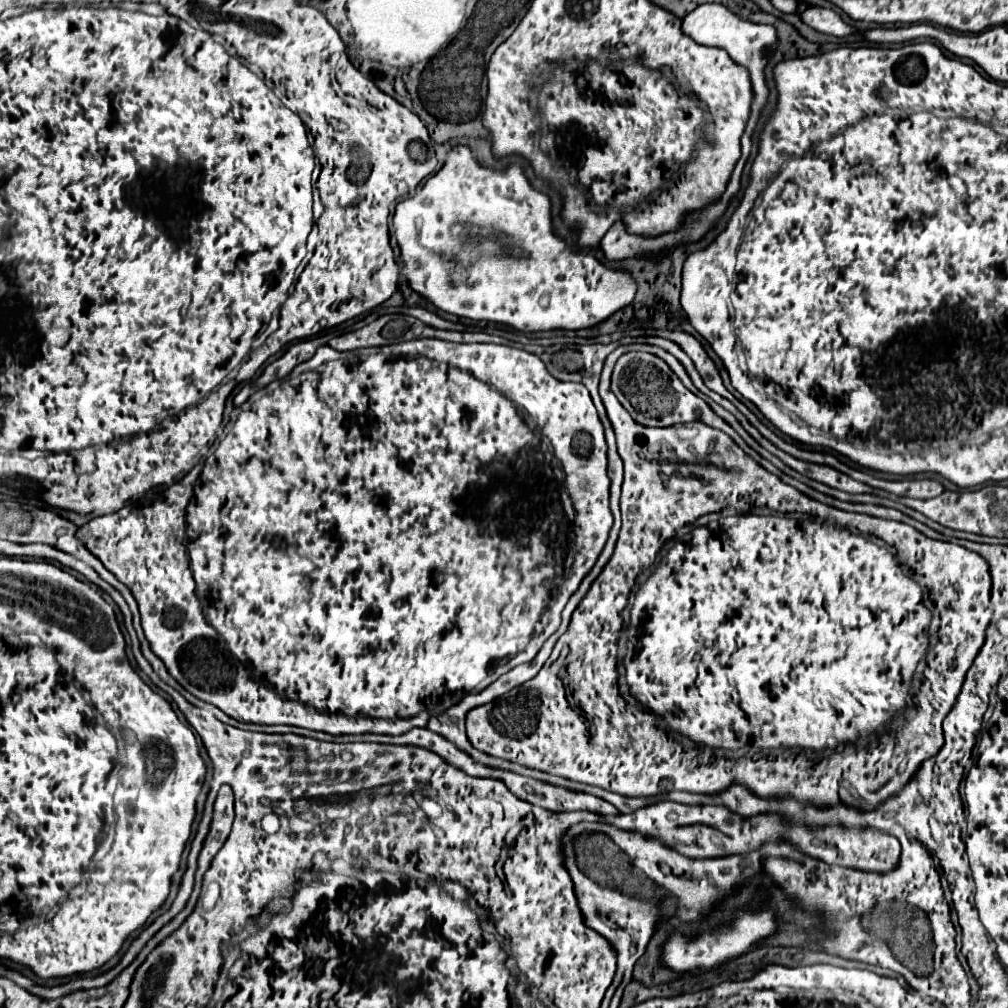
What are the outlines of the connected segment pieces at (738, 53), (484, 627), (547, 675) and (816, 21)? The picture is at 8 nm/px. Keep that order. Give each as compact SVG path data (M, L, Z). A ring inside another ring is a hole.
M701 4L681 20L681 30L689 38L693 38L697 44L723 48L733 58L733 62L739 62L741 66L745 66L747 72L749 72L751 90L753 90L753 106L751 106L751 110L759 112L765 106L765 98L769 96L769 90L767 90L767 84L765 84L763 70L765 70L765 64L767 64L769 52L773 50L773 46L777 42L773 26L745 22L745 20L737 18L733 12L729 12L721 4Z
M421 338L421 348L419 348L419 346L415 346L415 348L413 348L413 346L415 346L415 344L413 344L413 342L409 342L409 344L407 344L407 354L413 354L413 352L415 352L415 354L425 354L425 356L409 356L409 355L407 355L407 356L401 356L401 358L400 358L400 357L399 357L399 358L393 358L393 357L391 357L391 350L392 350L392 349L391 349L391 346L389 346L389 347L386 347L386 349L385 349L385 346L381 346L381 347L370 347L370 348L359 348L359 350L353 350L353 352L338 352L338 351L336 351L336 350L334 350L334 349L333 349L333 348L331 348L331 347L330 347L330 346L329 346L329 345L323 345L323 346L320 346L320 347L319 347L319 348L318 348L318 349L317 349L317 351L316 351L316 353L315 353L315 354L314 354L314 356L313 356L313 357L312 357L312 358L311 358L311 359L309 359L309 360L307 360L307 362L303 362L303 363L301 363L301 364L299 364L299 366L297 366L297 368L295 368L295 370L292 370L292 372L291 372L291 373L290 373L290 374L289 374L289 376L285 376L285 378L281 378L281 380L275 380L275 382L271 382L271 384L269 384L269 386L267 386L267 388L263 388L263 390L259 390L259 394L257 394L257 398L255 398L255 400L253 400L253 404L251 404L251 406L249 406L249 408L247 408L247 410L241 410L241 412L239 412L239 416L237 416L237 420L235 420L235 424L233 424L233 428L231 428L231 432L229 432L229 434L227 434L227 436L225 436L225 438L223 438L223 440L221 440L221 442L219 442L219 446L217 446L217 450L215 450L215 452L213 452L213 454L211 454L211 456L209 456L209 458L207 458L207 460L206 460L206 457L202 457L202 458L201 458L201 460L200 460L200 462L199 462L199 463L198 463L198 464L196 464L196 465L195 465L195 466L194 466L194 467L193 467L193 468L192 468L192 469L191 469L191 470L190 470L190 471L189 471L189 472L188 472L188 473L187 473L187 476L183 476L183 480L179 480L179 482L175 482L175 484L173 484L173 486L169 486L169 488L167 488L167 490L163 490L163 492L161 492L161 494L157 494L157 498L155 498L155 500L151 500L151 502L139 502L139 504L131 504L131 506L125 506L125 508L121 508L121 510L119 510L119 512L115 512L115 514L109 514L109 516L99 516L99 518L93 518L93 520L91 520L91 522L87 522L87 524L85 524L85 526L83 526L83 528L79 528L79 530L77 530L77 538L81 538L81 542L83 542L83 544L85 544L85 548L87 548L87 550L89 550L89 552L91 552L91 554L93 554L93 556L97 556L97 558L99 558L99 560L101 560L101 562L103 562L103 566L105 566L105 568L107 568L107 570L109 570L109 572L111 572L111 574L115 574L115 578L117 578L117 580L119 580L119 582L123 582L123 584L125 584L125 586L127 586L127 588L129 588L129 590L131 590L131 592L133 592L133 596L135 596L135 600L137 600L137 604L139 604L139 612L141 612L141 622L143 622L143 630L145 630L145 636L147 636L147 640L149 640L149 644L151 644L151 650L153 650L153 652L155 652L155 654L157 654L157 656L159 656L159 658L161 658L161 660L163 660L163 662L165 662L165 666L167 666L167 670L169 670L169 674L171 674L171 676L173 676L173 678L175 678L175 680L177 680L177 682L179 682L179 684L181 684L181 686L183 686L183 688L185 688L185 690L189 690L189 692L191 692L191 694L193 694L193 696L197 696L197 698L199 698L199 700L205 700L205 702L209 702L209 704L213 704L213 706L217 706L217 708L221 708L221 710L223 710L223 712L225 712L225 714L227 714L227 716L231 716L231 718L235 718L235 720L241 720L241 722L255 722L255 724L293 724L293 726L301 726L301 728L309 728L309 730L321 730L321 732L327 732L327 734L333 734L333 736L339 736L339 734L367 734L367 732L371 732L371 734L389 734L389 736L397 736L397 734L405 734L405 732L409 732L409 730L411 730L411 728L415 728L415 726L419 726L419 728L425 728L425 726L427 726L427 722L429 722L429 718L431 718L431 716L437 716L437 714L443 714L443 712L445 712L445 710L447 710L447 708L451 708L451 706L453 706L453 704L457 704L457 702L461 702L461 698L463 698L463 696L467 696L467 694L469 694L469 692L481 692L481 690L483 690L483 688L487 688L487 686L489 686L489 684L491 684L491 682L495 682L495 680L497 680L497 678L499 678L499 676L501 676L501 674L505 674L505 672L509 672L509 670L513 670L513 668L515 668L515 666L519 666L519 664L523 664L523 662L531 662L531 660L533 660L533 658L535 658L535 656L537 656L537 652L539 652L539 648L541 648L541 646L543 646L543 642L545 642L545 640L547 640L547 638L549 638L549 636L551 636L551 634L553 634L553 632L555 632L555 630L557 630L557 628L559 628L559 624L561 624L561 612L563 612L563 608L565 608L565 604L567 604L567 600L569 600L569 598L571 598L571 594L573 594L573 592L575 592L575 590L577 590L577 588L579 588L579 584L581 584L581 580L583 580L583 578L585 578L585 576L587 576L587 574L589 574L589 572L591 572L591 568L593 568L593 564L595 564L595 562L597 562L597 558L599 558L599 554L601 554L601 550L603 550L603 546L605 546L605 542L607 542L607 536L609 536L609 530L611 530L611 526L613 526L613 514L611 514L611 510L609 510L609 476L607 476L607 444L605 444L605 434L603 434L603 424L601 424L601 420L599 420L599 416L597 416L597 410L595 410L595 406L593 406L593 400L591 400L591 396L589 396L589 390L587 390L587 388L585 388L585 386L581 386L581 384L577 384L577 382L561 382L561 380L555 380L555 378L553 378L553 376L551 376L551 374L549 374L549 372L547 372L547 368L545 368L545 364L543 364L543 362L541 362L541 360L539 360L539 358L537 358L537 356L533 356L533 354L529 354L529 352L525 352L525 350L517 350L517 348L509 348L509 346L499 346L499 344L455 344L455 342L445 342L445 340L435 340L435 338ZM319 350L333 350L333 352L337 352L337 359L339 359L339 354L341 354L341 358L347 358L347 357L348 357L348 356L359 356L359 360L357 360L357 362L359 362L359 364L349 364L349 360L333 360L333 358L331 358L331 354L329 354L329 358L325 358L325 360L329 360L329 361L330 361L330 360L331 360L331 362L329 362L329 366L325 366L325 370L313 370L313 369L315 369L315 368L317 368L317 367L318 367L318 366L319 366L319 365L321 365L321 363L326 363L326 362L323 362L323 360L319 360L319 358L317 358L317 356L319 356L319 354L321 354L321 352L319 352ZM541 434L543 434L543 436L545 436L545 438L547 438L547 440L549 440L549 442L551 442L551 446L553 446L553 452L555 452L555 456L557 456L557 458L559 458L559 460L561 460L561 462L559 462L559 460L557 460L557 458L555 458L555 456L553 456L553 452L551 452L551 456L549 456L549 450L551 450L551 446L549 446L549 444L547 444L547 442L545 442L545 440L543 440L543 436L541 436ZM519 470L523 470L523 478L529 478L529 486L523 486L523 478L519 478ZM185 522L187 522L187 540L189 540L189 548L187 548L187 546L185 546Z
M619 402L619 404L615 404L615 406L617 406L617 430L614 430L614 432L615 432L615 436L616 436L616 443L617 443L617 450L618 450L618 453L619 453L619 455L620 455L620 456L621 456L621 458L622 458L622 460L623 460L623 466L624 466L624 478L623 478L623 483L622 483L622 487L621 487L621 496L620 496L620 511L621 511L621 519L622 519L622 526L621 526L621 529L620 529L620 532L619 532L619 536L618 536L618 539L617 539L617 542L616 542L616 545L615 545L615 549L614 549L614 552L613 552L613 555L612 555L612 557L611 557L611 558L610 558L610 560L609 560L609 561L608 561L608 563L607 563L607 564L606 564L606 565L605 565L605 567L604 567L604 568L603 568L603 572L601 572L601 574L599 574L599 576L597 576L597 580L595 580L595 582L593 582L593 584L591 584L591 588L589 588L589 592L587 592L587 596L585 596L585 598L583 598L583 600L581 600L581 604L579 604L579 606L577 606L577 610L575 610L575 612L573 612L573 618L571 618L571 624L569 624L569 626L568 626L568 628L567 628L567 630L566 630L566 632L565 632L565 633L564 633L564 634L563 634L563 635L562 635L562 636L561 636L561 637L560 637L560 638L559 638L559 639L558 639L558 641L557 641L557 642L556 642L556 644L555 644L555 646L554 646L554 648L553 648L553 650L552 650L552 653L551 653L551 654L560 654L560 652L561 652L561 651L562 651L562 647L563 647L563 646L564 646L564 645L567 645L567 646L569 646L569 656L567 656L567 658L565 658L565 666L564 666L564 667L562 667L562 668L561 668L561 670L560 670L560 677L561 677L561 678L568 678L568 679L569 679L569 684L571 684L571 688L572 688L572 695L573 695L573 698L574 698L574 700L575 700L575 701L576 701L576 702L577 702L577 704L578 704L578 706L579 706L579 708L580 708L580 709L581 709L581 710L582 710L582 711L583 711L583 712L584 712L584 713L585 713L585 714L586 714L586 715L587 715L587 716L589 716L589 717L590 717L590 719L591 719L591 724L589 724L589 722L587 722L587 718L585 718L585 716L581 716L581 714L577 714L577 712L575 712L575 710L573 710L573 706L571 706L571 704L569 704L569 700L567 700L567 690L565 690L565 686L563 686L563 680L561 680L561 678L559 678L559 676L555 676L555 674L551 674L551 672L549 672L549 668L547 668L547 666L545 666L545 668L543 668L543 670L541 670L541 672L539 672L539 674L537 674L537 676L535 676L535 678L533 678L533 680L529 680L529 682L525 682L525 684L523 684L523 686L517 686L517 688L513 688L513 690L509 690L509 692L507 692L507 694L503 694L503 696L499 696L499 698L497 698L497 700L493 700L493 702L489 702L489 704L483 704L483 706L477 706L477 708L473 708L473 710L471 710L471 712L469 712L469 716L467 716L467 736L469 736L469 740L471 740L471 744L473 744L473 746L475 746L475 748L479 748L479 750L481 750L481 752L487 752L487 754L491 754L491 756L497 756L497 758L505 758L505 760L513 760L513 762L519 762L519 764L523 764L523 766L529 766L529 768L537 768L537 770L543 770L543 772L549 772L549 774L555 774L555 776L563 776L563 778L569 778L569 780L575 780L575 782L583 782L583 784L593 784L593 786L599 786L599 788L605 788L605 790L611 790L611 792L617 792L617 794L625 794L625 796L651 796L651 794L661 794L661 792L669 792L669 790L687 790L687 792L719 792L719 790L723 790L723 788L727 788L727 786L731 786L731 784L745 784L745 786L747 786L747 788L749 788L749 790L753 790L753 792L761 792L761 794L789 794L789 790L791 790L791 792L793 792L793 796L795 796L795 798L799 798L799 800L803 800L803 802L805 802L805 798L807 798L807 796L813 796L813 798L807 798L807 800L809 800L809 802L811 802L811 800L817 800L817 798L819 798L819 800L821 800L821 798L823 798L823 800L825 800L825 798L829 798L829 796L833 796L833 800L837 800L837 802L847 802L847 804L853 804L853 806L857 806L857 804L859 804L859 806L871 806L871 808L875 808L875 806L877 806L877 804L879 804L879 802L883 802L883 800L885 800L885 798L889 798L889 796L891 796L891 794L895 794L895 792L899 792L899 790L901 790L901 788L903 788L903 786L905 786L905 784L907 784L907 782L909 782L909 780L911 780L911 776L913 776L913 774L915 774L915 772L917 772L917 768L919 768L919 766L917 766L917 762L923 762L923 760L925 760L925 758L931 758L931 756L935 756L935 754L937 754L937 752L939 752L939 750L941 750L941 746L943 746L943 730L941 730L941 722L943 722L943 718L945 718L945 714L947 714L947 712L949 712L949 710L951 710L951 708L953 708L953 704L955 704L955 698L957 698L957 694L959 694L959 690L961 690L961 686L963 686L963 680L965 680L965 674L967 674L967 670L969 670L969 666L971 666L971 664L973 664L973 660L975 660L975 656L977 656L977 652L979 652L979 650L981 650L981 646L983 646L983 642L985 642L985 630L987 630L987 626L989 626L989 622L991 622L991 614L993 614L993 608L991 608L991 602L989 602L989 590L991 590L991 578L989 578L989 570L987 570L987 562L985 562L985 560L983 560L983 558L981 558L981 556L977 556L977 554L975 554L975 552L969 552L969 550L965 550L965 548L963 548L963 546L959 546L959 544L951 544L951 542L939 542L939 540L931 540L931 538L927 538L927 536L923 536L923 534L921 534L921 532L917 532L917 530L915 530L915 528L911 528L911 526L907 526L907 524L901 524L901 522L893 522L893 520L881 520L881 518L873 518L873 516L865 516L865 514L851 514L851 512L841 512L841 510L837 510L837 508L831 508L831 506L825 506L825 504L821 504L821 502L817 502L817 500L811 500L811 498L807 498L807 496L803 496L803 494L801 494L801 492L799 492L799 490L795 490L795 488L793 488L793 486L787 486L787 484L783 484L783 482L781 482L781 480L779 480L779 478L777 478L777 476L773 476L773 474L771 474L771 472L767 472L767 470L765 470L765 468L761 468L761 466L759 466L759 464L757 464L757 462L755 462L755 460L753 460L753 458L751 458L751 456L747 456L747 454L745 454L745 452L743 452L743 450L741 450L741 448L739 448L739 446L737 446L737 444L735 444L735 442L733 442L733 440L731 440L731 438L729 438L729 436L727 436L727 434L725 434L725 432L721 432L721 430L715 430L715 428L709 428L709 426L705 426L705 424L703 424L703 422L689 422L689 424L677 424L677 426L669 426L669 428L661 428L661 430L653 430L653 438L649 438L649 458L645 458L645 457L643 457L643 458L640 458L640 457L638 457L638 455L639 455L639 454L637 454L637 450L639 450L639 448L643 448L643 444L641 444L641 438L643 438L643 436L645 436L645 426L641 426L641 424L637 424L637 422L635 422L635 420L633 420L633 418L631 418L631 416L629 416L629 414L627 414L627 410L625 410L625 408L623 408L623 406L621 406L621 404L620 404L620 402ZM657 462L665 462L665 464L669 464L669 466L685 466L685 463L672 463L672 465L671 465L671 463L669 463L669 462L687 462L687 464L703 464L703 466L717 466L717 470L719 470L719 472L717 472L717 474L713 474L713 476L711 476L711 480L713 480L713 482L709 482L709 480L707 480L707 482L705 482L705 484L647 484L647 478L649 478L649 476L653 476L653 474L655 474L655 464L657 464ZM687 486L695 486L695 488L701 488L701 490L703 490L703 494L697 494L697 496L699 496L699 498L697 498L697 496L695 496L695 494L687 494ZM701 500L703 500L703 504L701 504L701 506L703 506L703 510L705 510L705 512L719 512L719 510L721 510L721 508L724 508L724 509L725 509L725 508L726 508L726 507L729 507L729 506L732 506L732 507L733 507L733 508L734 508L734 509L735 509L735 510L736 510L736 511L737 511L737 513L739 513L739 514L737 514L737 516L721 516L721 518L717 518L717 526L715 526L715 528L711 528L711 526L699 526L699 528L695 528L695 530L693 530L693 532L691 532L691 540L679 540L679 542L677 542L677 544L675 544L675 546L673 546L673 548L671 548L671 550L669 550L669 554L667 554L667 556L665 556L665 558L661 558L661 562L659 562L659 564L655 564L655 568L653 568L653 572L651 572L651 576L649 576L649 580L647 580L647 582L645 582L645 584L641 584L641 588L639 588L639 592L637 592L637 594L635 594L635 602L633 602L633 610L631 610L631 632L637 632L637 634L639 634L639 636L635 636L635 640L631 640L631 646L627 646L627 654L625 654L625 658L623 658L623 664L625 664L625 674L627 674L627 680L629 680L629 686L631 686L631 692L633 692L633 696L637 696L637 698L639 698L639 702L641 702L641 704L643 704L643 706L645 706L645 708L649 708L649 710L651 710L651 712L653 712L653 714L649 714L649 710L643 710L643 706L641 706L641 704L639 704L639 706L637 706L637 704L629 704L629 702L627 702L627 700L625 700L625 698L621 698L621 696L619 696L619 673L618 673L618 671L617 671L617 664L618 664L618 654L617 654L617 641L618 641L618 640L619 640L619 636L621 636L621 610L623 610L623 608L626 608L626 607L627 607L627 606L628 606L628 605L629 605L629 599L630 599L630 596L631 596L631 594L632 594L632 593L631 593L631 590L633 590L633 586L635 586L635 582L637 582L637 576L639 576L639 575L640 575L640 574L643 574L643 572L644 572L644 571L646 571L646 570L648 570L648 569L650 569L650 568L651 568L651 567L652 567L652 566L653 566L653 565L654 565L654 563L655 563L655 558L656 558L656 555L658 555L658 554L659 554L659 552L660 552L660 548L661 548L661 546L662 546L662 545L663 545L663 544L664 544L664 543L666 543L666 542L668 542L668 541L670 541L670 540L672 540L672 538L675 538L675 534L677 534L677 530L679 530L679 528L681 528L681 527L682 527L682 526L684 526L684 525L685 525L685 526L687 526L687 525L695 525L695 524L687 524L687 516L689 516L689 512L693 512L693 510L695 510L695 506L699 506L699 504L697 504L697 502L701 502ZM753 506L757 506L757 508L761 508L761 507L762 507L762 506L767 506L767 507L769 507L769 508L771 508L771 510L775 510L775 512L793 512L793 510L797 510L797 512L803 512L803 514L807 514L807 516L817 516L817 518L821 518L821 520L825 520L825 518L823 518L823 516L827 516L827 518L829 518L829 524L837 524L837 526L847 526L847 528L857 528L857 530L859 530L859 532L861 532L861 534L858 534L858 535L855 535L855 534L853 534L853 532L849 532L849 530L837 530L837 528L829 528L829 526L827 526L827 524L821 524L821 522L809 522L809 524L807 524L807 522L793 522L793 520L791 520L791 518L785 518L785 516L757 516L757 514L741 514L741 513L746 513L746 512L749 512L749 510L751 510L751 508L753 508ZM651 524L657 524L657 526L658 526L658 529L657 529L657 530L653 530L653 529L651 529ZM862 534L871 534L871 536L875 536L875 538L879 538L879 540L883 540L883 542L887 542L887 544L891 544L891 546L895 546L895 550L897 550L897 554L895 554L895 556L897 556L897 558L899 558L899 560L901 560L901 562L903 562L903 564L907 564L907 566L909 566L909 568L911 568L911 572L915 572L915 574L921 574L921 576L923 576L923 578L925 578L925 582L927 582L927 590L929 590L929 596L931 596L931 600L933 600L933 604L935 604L935 608L937 608L937 610L939 610L939 618L941 618L941 626L939 626L939 634L941 634L941 640L939 640L939 644L937 644L937 646L935 646L935 657L934 657L934 658L932 658L932 659L929 659L929 660L921 660L921 658L923 658L923 654L925 654L925 650L927 650L927 626L929 626L929 620L931 620L931 614L929 614L929 612L927 612L927 608L925 608L925 606L923 606L923 602L921 602L921 594L923 594L923 590L921 590L921 588L919 588L919 586L917 586L917 584L915 584L915 582L913 582L913 580L911 580L911 578L907 578L907 576L905 576L905 574L903 574L903 572L901 572L901 568L899 568L899 564L897 564L897 558L893 558L893 556L891 556L891 554L889 554L889 552L887 552L887 550L885 550L885 548L879 548L879 546L875 546L875 544L873 544L873 542L869 542L869 539L868 539L868 538L867 538L867 537L866 537L866 536L865 536L865 535L862 535ZM911 678L913 678L913 683L921 683L921 686L919 686L919 688L917 688L917 690L913 690L913 694L915 694L915 696L913 696L913 702L915 702L915 704L913 704L913 708L911 708L911 710L907 710L907 712L905 712L905 716L903 716L903 718L901 718L901 720L897 720L897 722L893 722L893 724L891 724L891 726L889 726L889 728L887 728L887 732L885 732L885 734L881 734L881 736L879 736L879 740L875 740L875 742L871 742L871 744L869 744L869 746L867 746L867 748L861 748L861 750L857 750L857 746L850 746L850 745L849 745L849 746L848 746L848 745L847 745L847 746L845 746L845 747L844 747L844 749L843 749L843 750L842 750L842 752L836 752L836 753L838 753L838 754L836 754L836 753L835 753L835 754L830 754L830 755L828 755L828 756L826 756L826 757L825 757L825 758L823 758L823 759L822 759L822 760L820 760L820 762L818 762L818 766L817 766L817 765L816 765L816 764L815 764L815 762L813 762L813 763L812 763L812 762L811 762L811 763L810 763L810 761L809 761L809 760L808 760L808 759L807 759L807 757L806 757L806 755L805 755L805 754L804 754L804 753L803 753L803 752L807 752L807 750L813 750L813 752L821 752L821 750L827 750L827 748L829 748L829 750L833 750L833 746L839 746L839 744L843 744L843 742L847 742L847 743L851 743L851 742L852 742L852 743L853 743L853 744L855 744L855 742L857 742L857 741L858 741L858 739L859 739L859 738L861 738L861 736L866 736L866 735L868 735L868 734L871 734L871 730L873 730L873 731L874 731L874 734L875 734L875 733L877 733L877 732L879 732L879 730L884 730L884 728L885 728L885 726L886 726L886 725L887 725L887 724L888 724L888 723L889 723L889 722L890 722L890 721L891 721L891 720L892 720L892 719L893 719L893 716L895 716L895 714L897 714L897 712L899 712L899 708L901 708L901 706L905 706L905 698L907 698L907 692L909 692L909 686L911 686ZM661 718L667 718L667 724L669 724L669 726L663 726L663 724L661 724ZM673 732L681 732L681 734L685 734L685 736L687 736L687 738L689 738L689 740L693 740L693 742L695 742L695 744L699 744L699 746L709 746L709 748L723 748L723 750L739 750L739 748L743 748L743 746L745 746L745 750L749 750L749 752L751 752L751 754L747 754L747 752L745 752L745 754L741 754L741 756L737 756L737 760L725 760L725 758L721 758L721 760L715 760L715 758L713 758L713 760L711 760L711 762L709 762L709 764L701 764L701 760L699 760L699 758L697 758L697 748L693 748L693 744L689 744L689 746L685 746L685 744L683 744L683 742L679 742L679 740L675 740L675 738L673 738Z
M809 6L803 14L801 20L811 26L817 32L823 34L833 34L833 36L847 36L851 32L855 32L851 26L847 26L839 14L835 14L829 8L817 8L817 6Z

